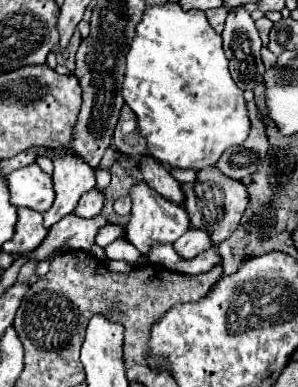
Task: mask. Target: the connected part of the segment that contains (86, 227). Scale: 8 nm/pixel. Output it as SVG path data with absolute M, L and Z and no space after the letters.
M73 214L65 216L57 224L53 224L41 242L39 250L33 250L33 254L27 254L33 260L45 260L53 250L69 248L69 250L89 250L95 242L95 236L99 228L109 224L103 216L95 216L91 220L85 218L73 218Z

